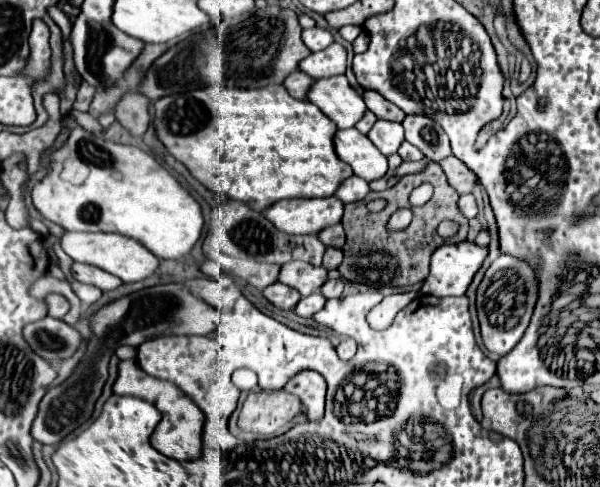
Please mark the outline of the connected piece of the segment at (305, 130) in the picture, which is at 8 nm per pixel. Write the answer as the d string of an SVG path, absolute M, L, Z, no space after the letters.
M281 84L263 88L229 88L207 86L185 94L163 96L155 104L153 128L167 152L187 166L193 178L217 194L227 194L233 200L249 204L263 212L283 198L323 198L333 196L343 178L353 170L335 154L333 134L337 126L309 100L291 98Z

